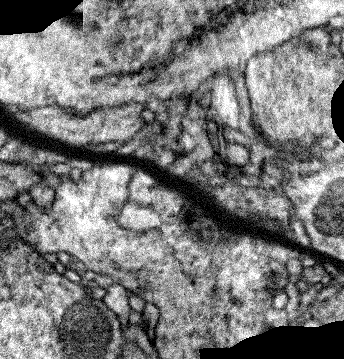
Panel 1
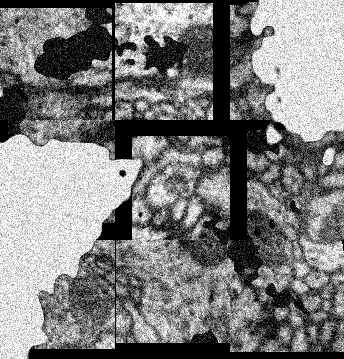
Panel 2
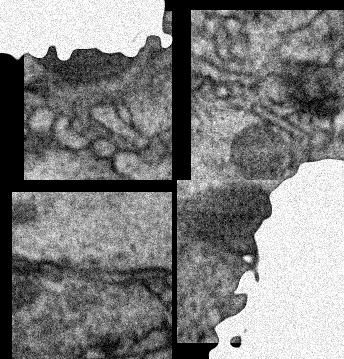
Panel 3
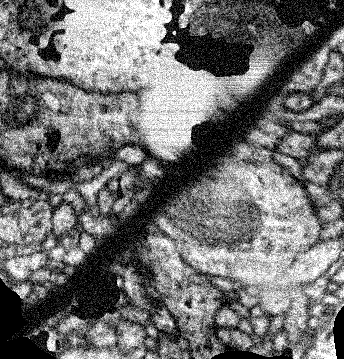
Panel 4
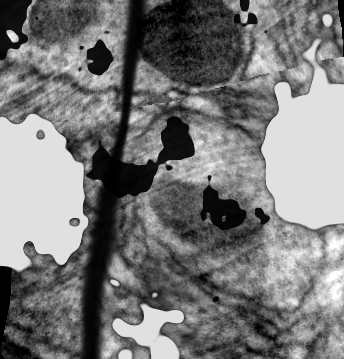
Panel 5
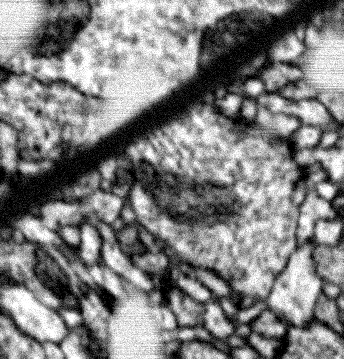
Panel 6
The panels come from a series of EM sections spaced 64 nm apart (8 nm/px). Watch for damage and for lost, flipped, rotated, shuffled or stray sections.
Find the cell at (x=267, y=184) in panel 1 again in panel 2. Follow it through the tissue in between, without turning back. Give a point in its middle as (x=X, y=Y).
(x=291, y=178)

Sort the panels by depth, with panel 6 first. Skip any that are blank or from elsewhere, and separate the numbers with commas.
6, 5, 4, 3, 2, 1

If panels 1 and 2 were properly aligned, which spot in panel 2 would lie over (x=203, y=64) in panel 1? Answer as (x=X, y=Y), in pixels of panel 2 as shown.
(x=192, y=89)

